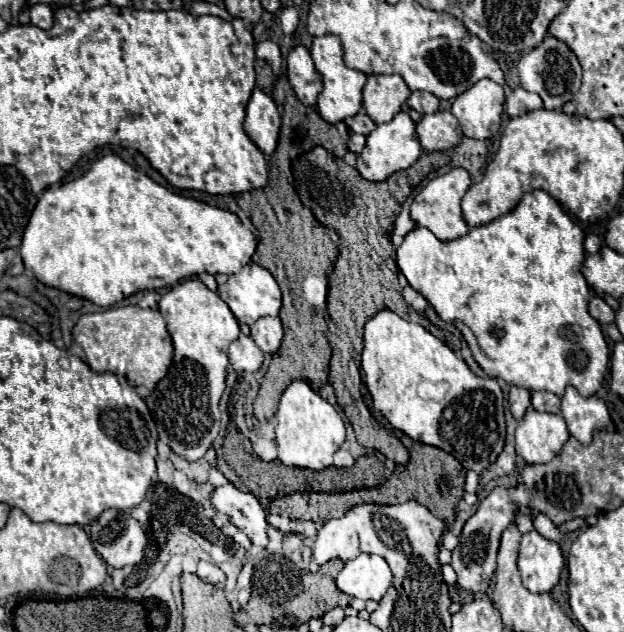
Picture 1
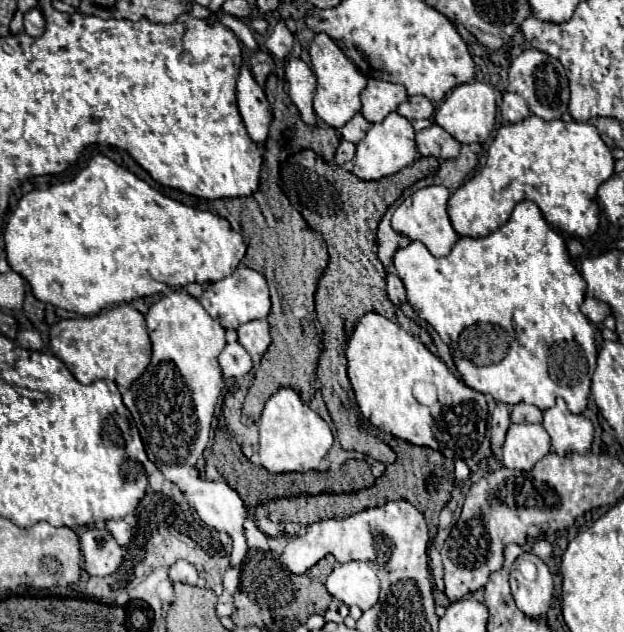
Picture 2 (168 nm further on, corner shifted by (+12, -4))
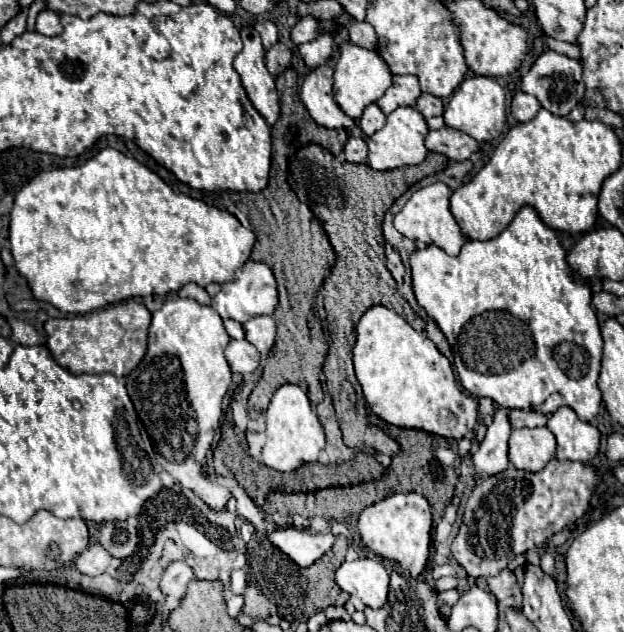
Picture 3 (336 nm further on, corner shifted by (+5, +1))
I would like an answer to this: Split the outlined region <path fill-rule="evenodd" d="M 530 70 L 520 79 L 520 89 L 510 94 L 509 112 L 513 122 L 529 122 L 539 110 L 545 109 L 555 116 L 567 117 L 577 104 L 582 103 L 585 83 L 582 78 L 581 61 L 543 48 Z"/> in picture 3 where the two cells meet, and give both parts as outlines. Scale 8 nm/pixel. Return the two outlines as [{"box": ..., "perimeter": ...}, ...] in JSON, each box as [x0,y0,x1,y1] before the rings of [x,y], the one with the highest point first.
[{"box":[520,48,585,117],"perimeter":[[[543,48],[530,70],[520,79],[520,90],[532,94],[541,103],[542,109],[555,116],[567,117],[577,104],[582,103],[585,95],[585,83],[582,78],[581,61],[558,54],[554,50]]]},{"box":[509,89,542,122],"perimeter":[[[520,89],[510,94],[509,112],[512,115],[513,122],[529,122],[537,112],[542,110],[541,103],[532,94],[526,94]]]}]

